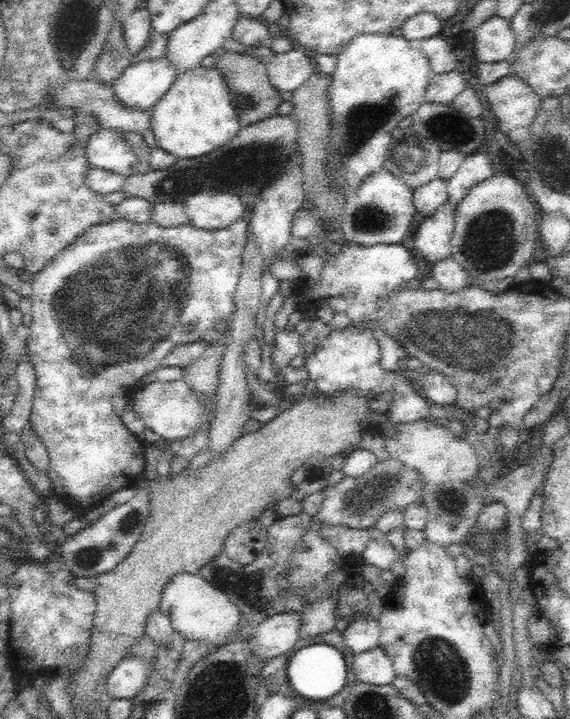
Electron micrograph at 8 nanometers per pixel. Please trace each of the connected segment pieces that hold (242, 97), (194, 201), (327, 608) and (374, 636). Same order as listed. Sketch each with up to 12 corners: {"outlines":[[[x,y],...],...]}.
{"outlines":[[[224,50],[213,67],[245,127],[283,102],[258,58]],[[220,190],[183,202],[189,224],[220,230],[242,218],[245,204]],[[330,596],[304,604],[302,638],[332,632],[336,603]],[[358,616],[344,632],[352,652],[378,647],[379,622]]]}

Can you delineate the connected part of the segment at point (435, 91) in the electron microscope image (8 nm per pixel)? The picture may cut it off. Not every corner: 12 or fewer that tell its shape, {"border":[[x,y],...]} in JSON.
{"border":[[460,72],[431,73],[425,102],[452,104],[468,86]]}

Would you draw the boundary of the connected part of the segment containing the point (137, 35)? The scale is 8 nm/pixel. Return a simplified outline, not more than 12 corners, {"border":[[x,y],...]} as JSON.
{"border":[[136,8],[123,21],[123,39],[135,55],[152,32],[149,10]]}

